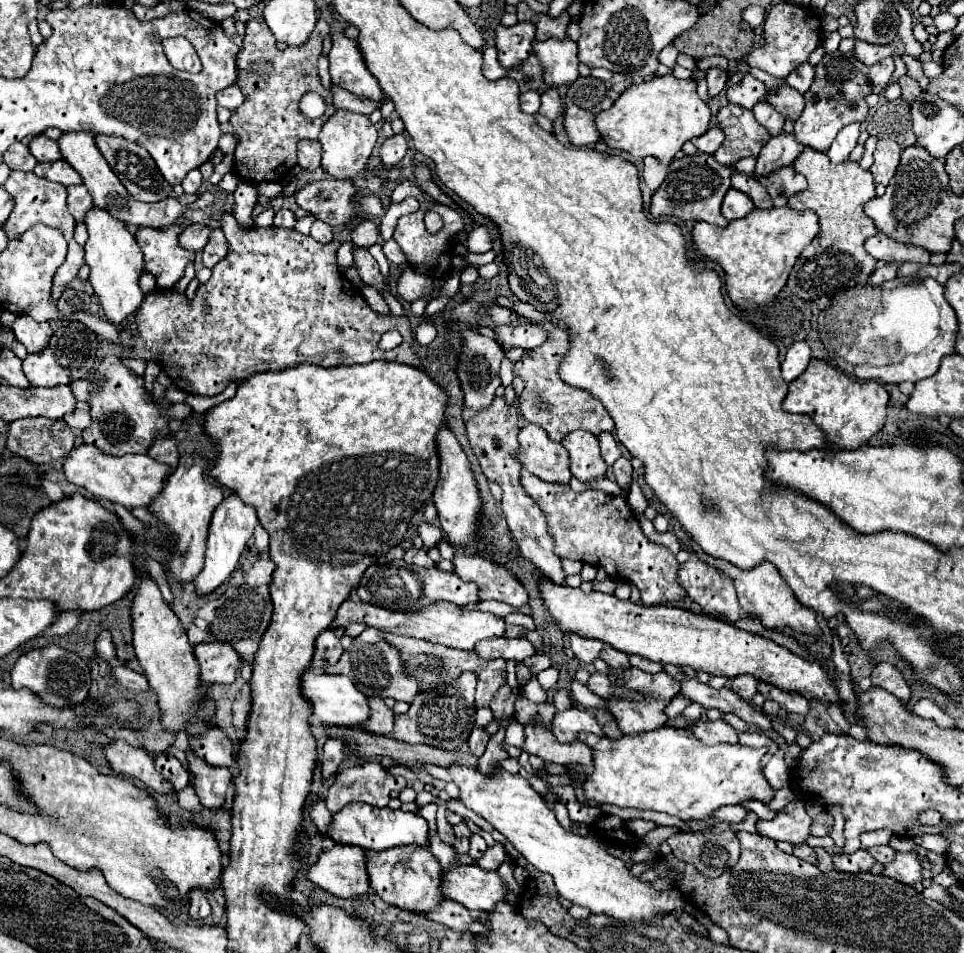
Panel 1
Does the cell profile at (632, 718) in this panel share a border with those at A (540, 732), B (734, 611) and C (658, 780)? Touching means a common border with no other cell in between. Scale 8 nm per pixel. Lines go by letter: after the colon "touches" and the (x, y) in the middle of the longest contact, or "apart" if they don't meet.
A: apart
B: apart
C: touches (645, 731)

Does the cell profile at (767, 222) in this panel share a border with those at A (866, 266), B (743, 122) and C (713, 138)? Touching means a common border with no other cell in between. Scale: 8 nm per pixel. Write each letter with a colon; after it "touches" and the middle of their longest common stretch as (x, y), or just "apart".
A: touches (809, 243)
B: apart
C: apart

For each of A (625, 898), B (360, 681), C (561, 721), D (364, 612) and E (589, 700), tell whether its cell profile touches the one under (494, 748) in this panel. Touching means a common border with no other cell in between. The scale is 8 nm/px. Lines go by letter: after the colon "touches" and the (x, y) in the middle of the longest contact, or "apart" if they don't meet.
A: touches (487, 769)
B: apart
C: apart
D: apart
E: apart

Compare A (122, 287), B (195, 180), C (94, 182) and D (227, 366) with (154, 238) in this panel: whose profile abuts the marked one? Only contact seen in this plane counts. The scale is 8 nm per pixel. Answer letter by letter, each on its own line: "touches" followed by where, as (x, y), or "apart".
A: touches (142, 252)
B: apart
C: touches (156, 227)
D: touches (165, 288)

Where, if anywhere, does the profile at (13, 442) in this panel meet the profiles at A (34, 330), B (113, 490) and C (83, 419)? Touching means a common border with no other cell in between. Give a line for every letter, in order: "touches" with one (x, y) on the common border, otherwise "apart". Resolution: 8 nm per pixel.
A: apart
B: touches (68, 453)
C: touches (66, 424)

